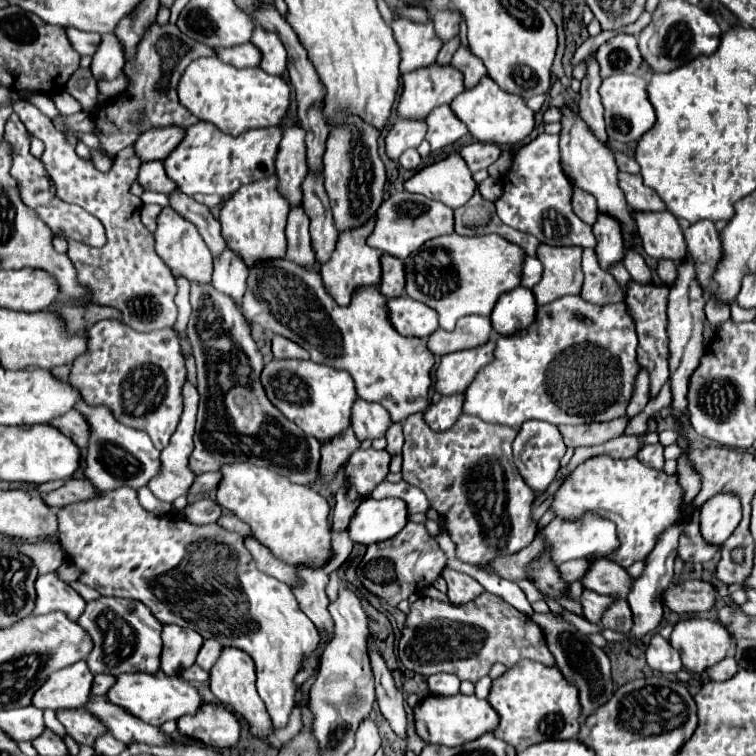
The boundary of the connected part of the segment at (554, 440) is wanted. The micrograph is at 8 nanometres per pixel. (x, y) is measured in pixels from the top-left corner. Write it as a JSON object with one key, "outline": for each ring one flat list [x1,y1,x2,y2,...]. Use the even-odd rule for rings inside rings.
{"outline":[[531,420,525,422,513,442,513,458,515,458,515,466,519,468,523,480,533,488,535,496,543,494,547,490,547,486,555,480,555,474,559,470,561,458,565,454,565,446,563,446,563,438,557,430,557,426,551,426,549,422,539,422,539,420]]}

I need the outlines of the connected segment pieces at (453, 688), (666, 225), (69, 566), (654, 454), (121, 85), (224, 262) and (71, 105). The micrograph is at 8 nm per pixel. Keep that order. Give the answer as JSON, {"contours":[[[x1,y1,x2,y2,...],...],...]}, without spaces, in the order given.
{"contours":[[[433,674,427,678,427,686,433,696,453,696,459,692,459,678,455,674]],[[631,210,631,214,635,214,635,226,647,256,671,258,675,262,681,262,687,256,683,230,673,214,667,210,661,210,659,214,639,214]],[[65,560,55,572,59,574,59,578,61,578,63,582,75,582,75,580,79,578,79,574,81,574,81,570,79,570,71,560]],[[655,444,655,446,645,446,639,450,637,458,645,464,645,466,651,466,651,468,663,468,663,446,661,444]],[[119,74,117,80,99,80,97,86,99,86,99,92,101,92,101,94,105,94,105,96,109,96,109,98,115,98,115,96,119,96,119,94,125,90,127,78,125,78,123,74]],[[225,248,219,258,213,258,213,286,225,294,231,294,237,304,245,294,245,280,247,280,247,266,239,254]],[[61,91,55,94,53,102,61,115,72,115,82,111,79,102,74,100,74,98,66,91]]]}

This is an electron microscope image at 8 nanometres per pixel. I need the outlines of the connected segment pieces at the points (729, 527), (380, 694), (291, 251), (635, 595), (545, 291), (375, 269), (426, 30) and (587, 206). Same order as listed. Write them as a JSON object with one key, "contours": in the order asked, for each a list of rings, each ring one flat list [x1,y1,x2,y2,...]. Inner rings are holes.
{"contours":[[[717,494,699,508,699,530,707,544,723,544,741,520,741,504,735,494]],[[373,640,369,644,369,656,371,656,373,674,375,674,375,690,377,690,377,702,379,702,381,714,389,722,391,730,405,740,407,738,407,716,405,716,405,710,403,710,405,698,395,688,393,676,391,676,389,668,385,666,385,662,383,662,377,646,373,644]],[[293,206,287,218,287,258,309,268,315,262,315,252,311,250,309,218,301,206]],[[679,522,675,526,669,526,667,530,663,530,663,534,659,536,659,542,655,542,655,550,651,550,651,554,645,558,645,570,643,574,635,580,633,588,631,588,631,594,627,596,627,602,633,610,633,630,629,634,621,634,611,629,605,629,601,632,601,636,607,640,607,642,621,642,621,640,627,640,631,636,635,638,641,638,645,636,647,632,655,630,657,624,661,622,661,616,663,616,663,602,661,602,661,594,663,590,667,590,667,586,671,586,673,582,673,562,677,558,677,540,679,540,679,534,683,530,687,522]],[[547,246,537,248,537,258,543,262,543,278,533,286,533,294,539,306,553,302,567,294,581,294,583,270,581,270,581,252,579,246]],[[375,216,365,222,363,226,355,228,355,230,345,230,343,234,339,234,337,246,335,246,335,254,331,254,329,262,325,262,321,266,321,276,323,276,323,284,327,286,329,294,337,300,337,304,347,306,351,300,351,294,355,290,355,286,365,286,365,284,377,284,381,278,381,266,379,266,379,258,381,258,381,250,375,250,371,246,367,246,367,236,371,234,375,226]],[[405,18,393,20,391,24,395,38,401,46,401,74,431,66,441,50,441,40,437,38,433,24,413,24]],[[573,186,573,196,571,196,571,204,575,214,587,222,593,224,597,218,597,206,595,206,595,198,591,198,591,194,587,194,585,190,579,190,577,186]]]}

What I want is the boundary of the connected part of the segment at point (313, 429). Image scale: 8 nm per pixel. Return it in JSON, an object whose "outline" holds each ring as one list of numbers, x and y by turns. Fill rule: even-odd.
{"outline":[[277,360,263,366,261,382,267,398,283,416,317,440,331,440,351,424,351,406,357,398,355,382,345,370,315,364,311,360]]}

